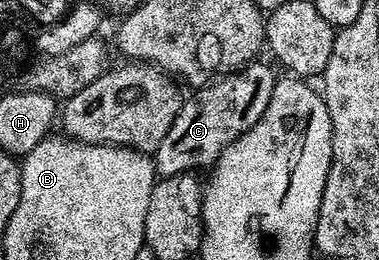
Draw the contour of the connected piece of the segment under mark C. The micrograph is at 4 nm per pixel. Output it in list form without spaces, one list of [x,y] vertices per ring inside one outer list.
[[[250,63],[235,73],[218,76],[182,100],[179,115],[175,115],[171,131],[163,135],[163,143],[159,143],[155,154],[155,169],[162,178],[173,179],[178,176],[176,173],[212,166],[231,142],[259,121],[263,111],[267,111],[267,103],[271,103],[275,84],[272,71],[261,64]]]

